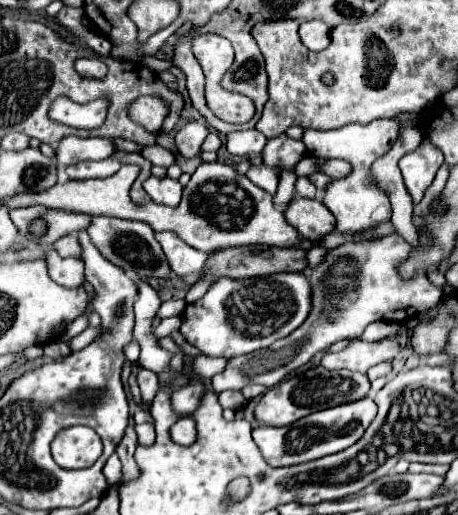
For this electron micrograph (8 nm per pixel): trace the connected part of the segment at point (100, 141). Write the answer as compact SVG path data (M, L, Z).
M62 138L54 148L54 158L58 170L74 166L82 160L104 160L114 152L110 138Z

